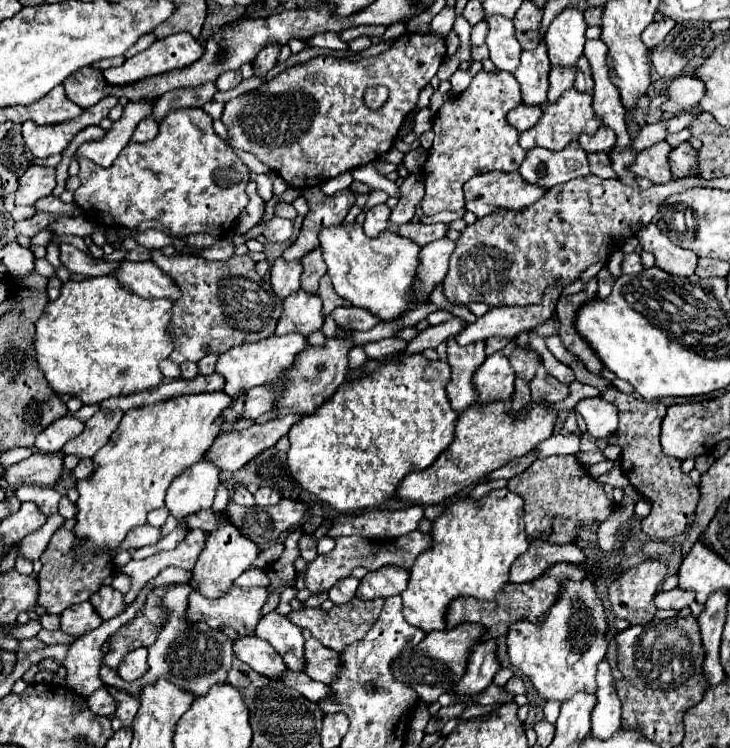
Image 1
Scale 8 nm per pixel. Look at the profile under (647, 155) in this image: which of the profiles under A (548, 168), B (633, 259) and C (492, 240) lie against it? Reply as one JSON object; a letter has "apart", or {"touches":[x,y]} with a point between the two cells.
{"A":"apart","B":"apart","C":{"touches":[664,183]}}

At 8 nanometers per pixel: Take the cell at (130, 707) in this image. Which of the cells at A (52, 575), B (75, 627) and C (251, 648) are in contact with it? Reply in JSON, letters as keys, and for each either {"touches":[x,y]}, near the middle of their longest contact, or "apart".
{"A":"apart","B":"apart","C":"apart"}

